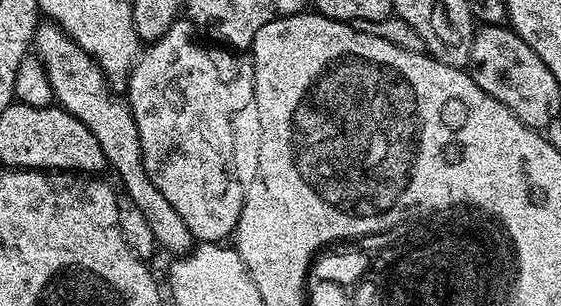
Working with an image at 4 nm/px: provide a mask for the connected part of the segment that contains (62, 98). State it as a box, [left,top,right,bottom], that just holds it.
[32,24,196,255]

